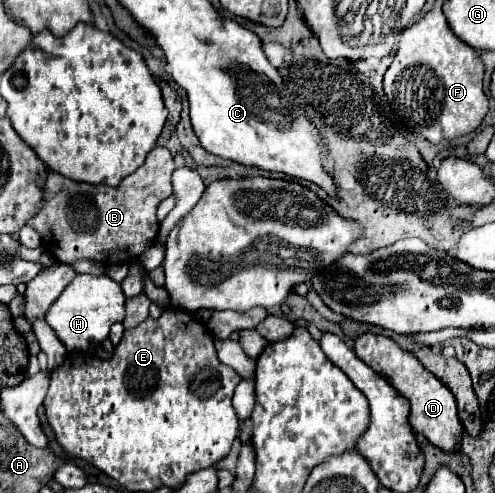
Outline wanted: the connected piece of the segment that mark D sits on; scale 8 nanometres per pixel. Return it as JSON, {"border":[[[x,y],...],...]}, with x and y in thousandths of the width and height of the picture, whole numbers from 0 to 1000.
{"border":[[[735,675],[719,688],[715,712],[747,748],[756,748],[764,761],[784,769],[788,781],[832,817],[828,862],[840,878],[853,878],[857,886],[865,886],[865,895],[877,907],[893,911],[897,919],[921,919],[925,915],[925,899],[929,899],[925,886],[937,878],[937,866],[925,850],[917,801],[905,793],[901,781],[893,781],[869,753],[861,753],[853,744],[853,736],[832,716],[812,712],[788,684]]]}

